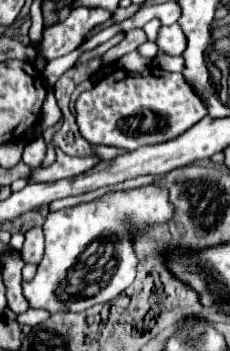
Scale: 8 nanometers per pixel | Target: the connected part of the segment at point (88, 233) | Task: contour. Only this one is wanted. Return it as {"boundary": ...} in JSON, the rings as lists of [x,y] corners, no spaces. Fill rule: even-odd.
{"boundary":[[[152,185],[130,189],[130,191],[114,191],[96,201],[80,203],[80,205],[50,213],[44,221],[44,235],[46,235],[44,257],[38,265],[34,279],[22,281],[22,293],[26,301],[30,303],[32,309],[46,309],[50,313],[84,311],[98,303],[112,301],[134,281],[138,259],[130,243],[130,229],[132,227],[142,229],[156,223],[164,223],[172,219],[172,213],[174,213],[174,205],[168,201],[168,191],[164,187],[152,187]]]}

